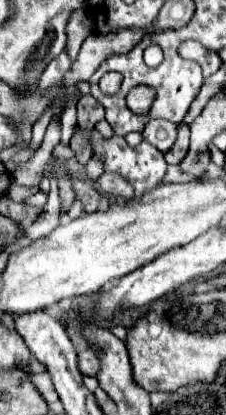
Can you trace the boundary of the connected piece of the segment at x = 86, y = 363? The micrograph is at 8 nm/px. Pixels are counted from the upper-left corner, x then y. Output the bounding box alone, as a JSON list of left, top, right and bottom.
[78,348,100,376]

